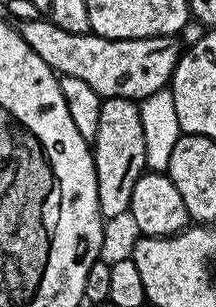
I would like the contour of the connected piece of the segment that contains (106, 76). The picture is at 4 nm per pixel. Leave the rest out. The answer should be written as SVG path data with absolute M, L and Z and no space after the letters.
M48 17L20 23L23 40L58 76L75 76L91 84L102 99L131 98L142 100L170 85L173 69L180 61L183 46L176 37L167 38L100 38L98 34L76 34L56 26Z

